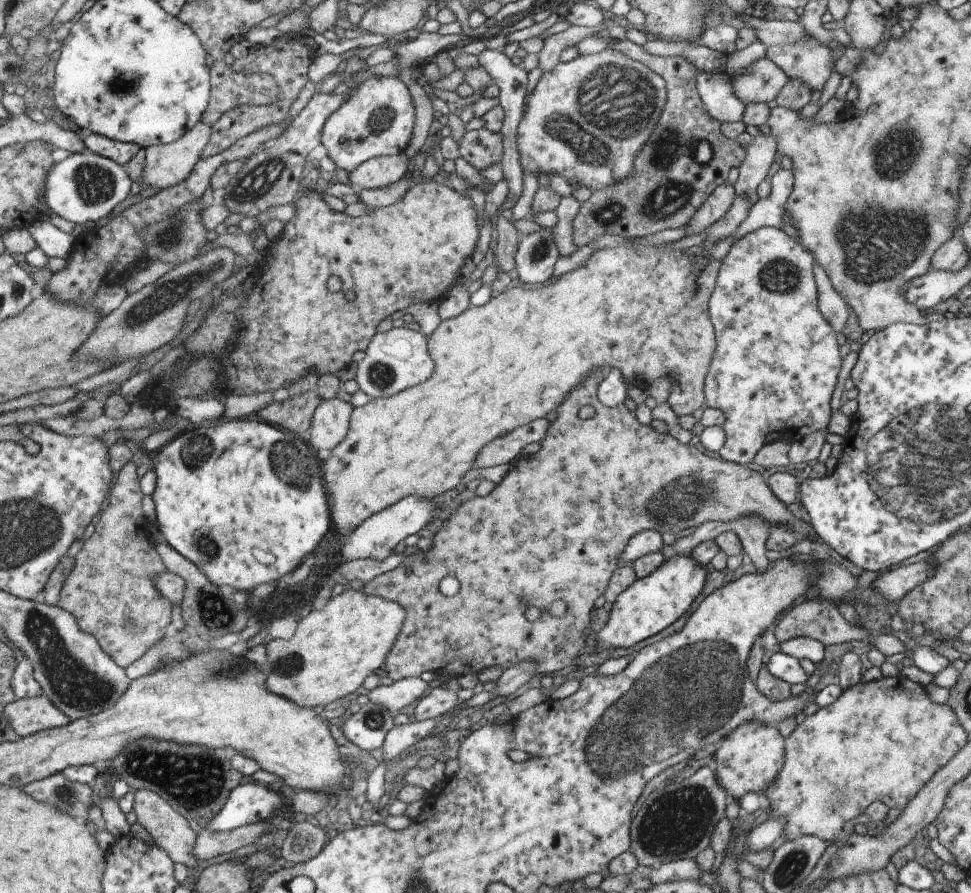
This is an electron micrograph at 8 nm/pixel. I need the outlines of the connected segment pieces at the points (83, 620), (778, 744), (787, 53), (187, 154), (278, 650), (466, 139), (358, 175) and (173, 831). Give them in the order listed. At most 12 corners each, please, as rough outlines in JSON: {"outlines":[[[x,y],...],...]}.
{"outlines":[[[138,459],[59,608],[127,668],[171,633]],[[761,722],[716,745],[712,767],[730,799],[773,783],[784,738]],[[816,40],[772,45],[765,57],[788,78],[820,90],[834,71]],[[200,120],[175,142],[146,149],[139,182],[179,185],[199,162],[211,129]],[[346,588],[289,640],[267,688],[321,709],[381,673],[403,606]],[[465,132],[459,157],[476,170],[501,161],[501,134]],[[403,152],[359,164],[347,178],[358,190],[381,189],[403,177]],[[135,794],[138,822],[189,871],[196,833],[159,794]]]}

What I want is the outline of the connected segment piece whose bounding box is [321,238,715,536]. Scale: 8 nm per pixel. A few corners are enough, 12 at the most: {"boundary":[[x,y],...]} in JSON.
{"boundary":[[635,244],[440,321],[430,378],[352,408],[337,536],[460,488],[589,374],[704,407],[684,250]]}

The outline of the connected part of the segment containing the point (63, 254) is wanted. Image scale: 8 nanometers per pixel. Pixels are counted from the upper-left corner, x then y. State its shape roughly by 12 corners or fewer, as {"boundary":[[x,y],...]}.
{"boundary":[[46,220],[27,229],[49,257],[69,261],[77,237]]}

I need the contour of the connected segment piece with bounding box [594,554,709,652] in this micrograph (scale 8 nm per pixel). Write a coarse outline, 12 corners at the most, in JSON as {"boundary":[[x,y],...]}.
{"boundary":[[664,560],[617,596],[594,647],[632,647],[669,627],[709,567]]}

